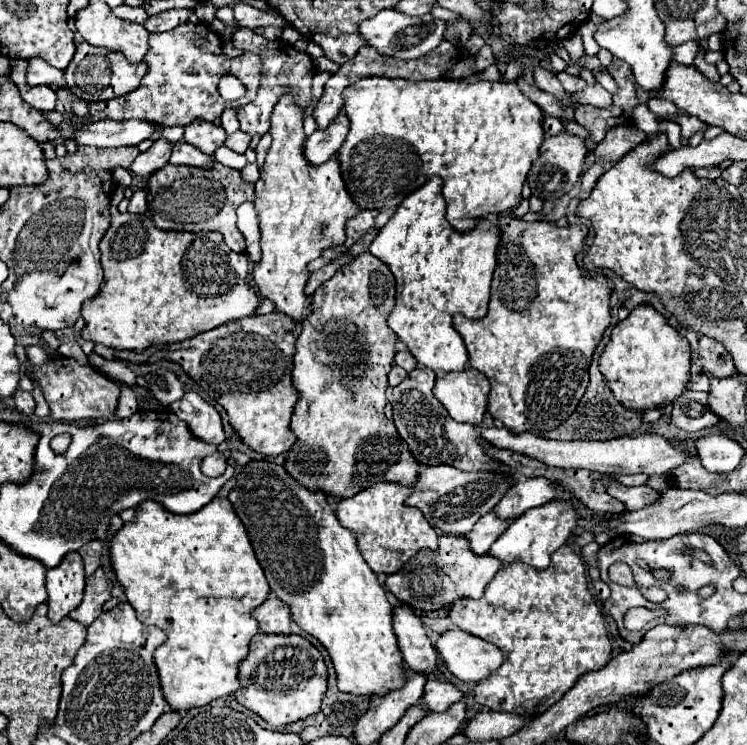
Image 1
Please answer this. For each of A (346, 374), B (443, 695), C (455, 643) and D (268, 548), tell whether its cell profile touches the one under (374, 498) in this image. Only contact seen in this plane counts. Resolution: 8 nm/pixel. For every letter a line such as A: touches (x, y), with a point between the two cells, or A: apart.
A: touches (378, 482)
B: apart
C: apart
D: touches (356, 542)

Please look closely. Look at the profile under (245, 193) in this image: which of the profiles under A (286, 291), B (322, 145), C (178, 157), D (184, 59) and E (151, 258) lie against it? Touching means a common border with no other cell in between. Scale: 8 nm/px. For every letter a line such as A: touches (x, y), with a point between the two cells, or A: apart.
A: touches (254, 193)
B: apart
C: touches (192, 166)
D: apart
E: touches (194, 232)

